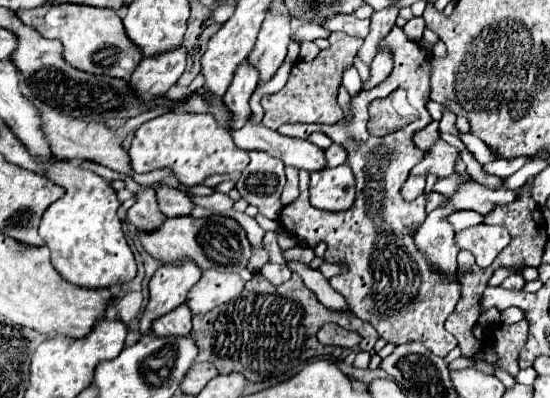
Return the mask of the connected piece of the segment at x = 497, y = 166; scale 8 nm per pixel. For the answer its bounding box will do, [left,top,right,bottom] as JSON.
[483,157,529,179]

